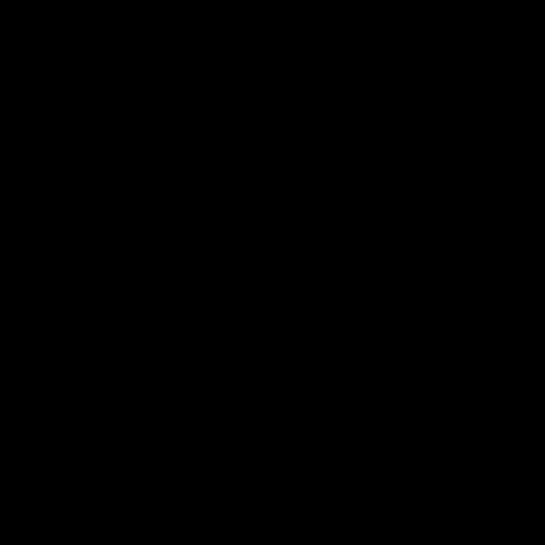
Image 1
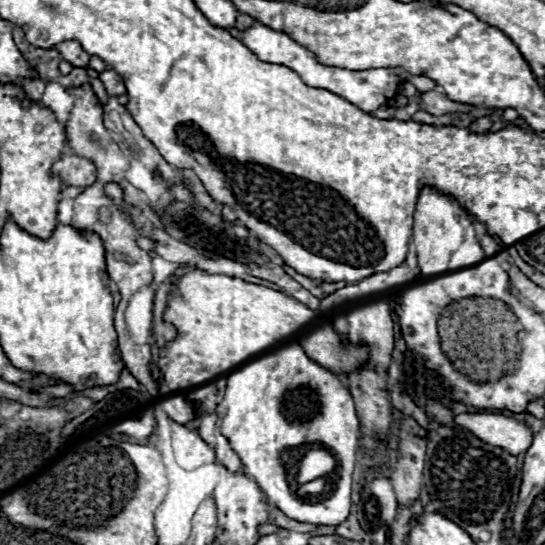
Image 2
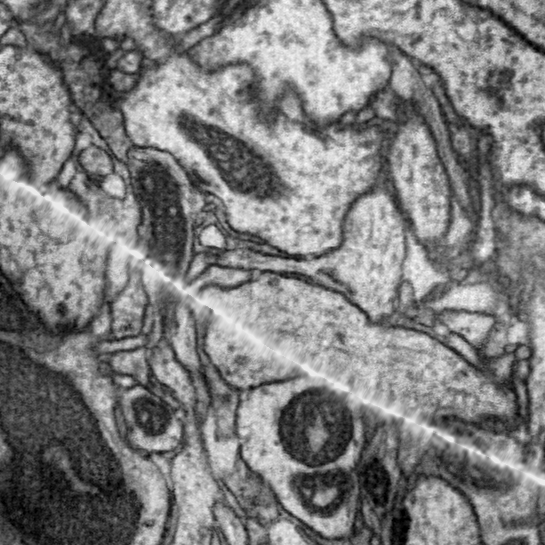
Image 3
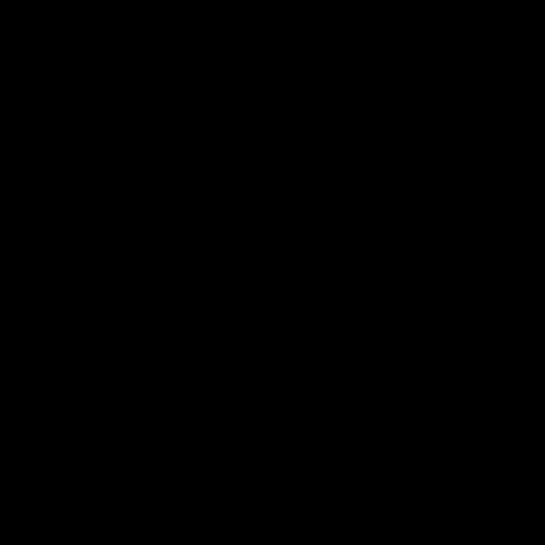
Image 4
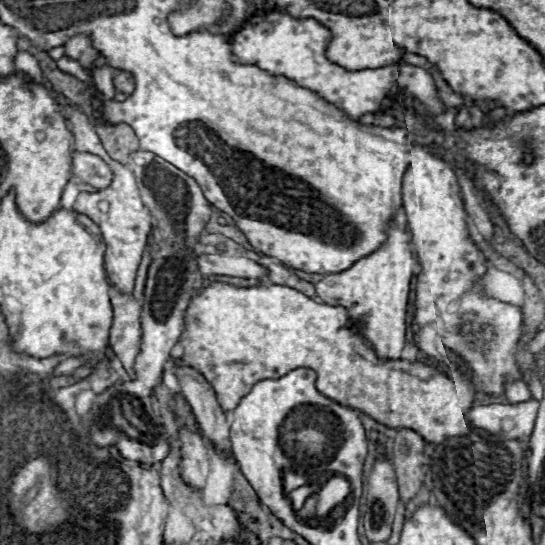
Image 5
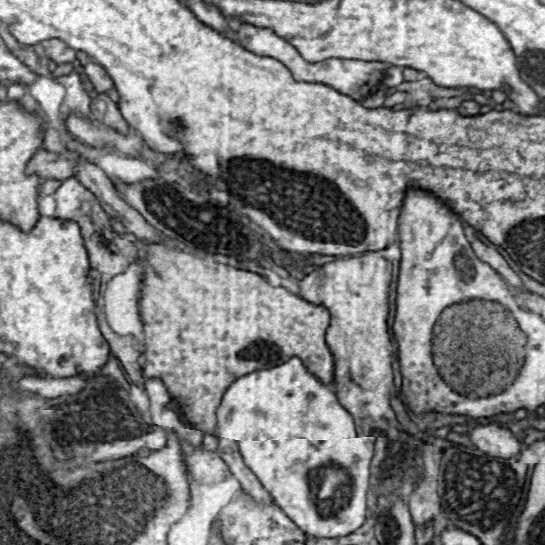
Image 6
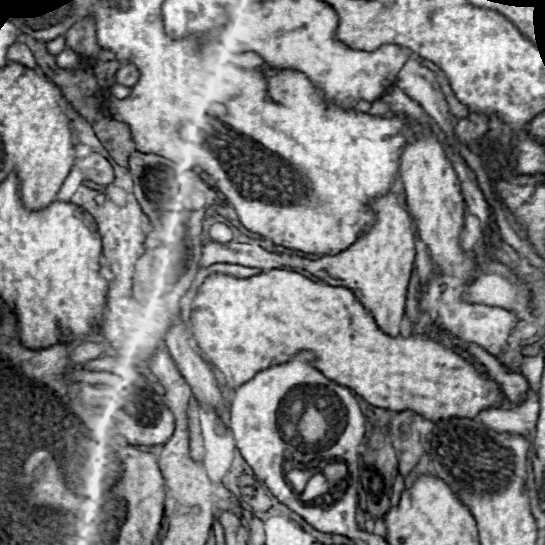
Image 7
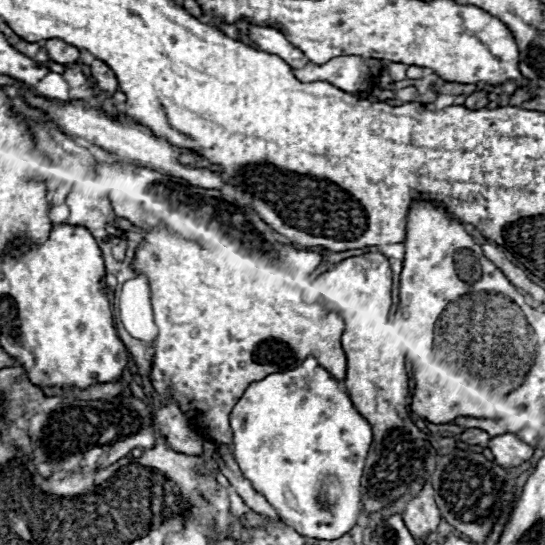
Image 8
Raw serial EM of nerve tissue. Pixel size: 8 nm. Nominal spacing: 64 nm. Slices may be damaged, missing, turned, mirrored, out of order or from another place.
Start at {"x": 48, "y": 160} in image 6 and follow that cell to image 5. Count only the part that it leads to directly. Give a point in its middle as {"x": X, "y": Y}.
{"x": 93, "y": 171}

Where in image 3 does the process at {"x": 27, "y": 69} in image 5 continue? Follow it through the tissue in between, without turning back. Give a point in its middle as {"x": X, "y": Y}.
{"x": 13, "y": 38}

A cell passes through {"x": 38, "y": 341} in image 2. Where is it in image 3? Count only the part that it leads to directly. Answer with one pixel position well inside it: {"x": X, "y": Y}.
{"x": 54, "y": 247}

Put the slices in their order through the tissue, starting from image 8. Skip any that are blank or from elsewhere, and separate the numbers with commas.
8, 6, 2, 5, 7, 3

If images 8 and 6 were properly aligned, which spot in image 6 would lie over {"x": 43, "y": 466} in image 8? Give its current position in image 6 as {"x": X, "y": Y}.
{"x": 47, "y": 463}

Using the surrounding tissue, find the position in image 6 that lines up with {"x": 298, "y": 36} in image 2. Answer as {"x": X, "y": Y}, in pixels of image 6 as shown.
{"x": 286, "y": 31}

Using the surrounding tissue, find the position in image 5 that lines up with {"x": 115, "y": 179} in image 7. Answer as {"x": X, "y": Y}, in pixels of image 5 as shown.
{"x": 119, "y": 182}

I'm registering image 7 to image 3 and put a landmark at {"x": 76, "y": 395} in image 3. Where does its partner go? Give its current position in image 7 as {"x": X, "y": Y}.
{"x": 67, "y": 399}

